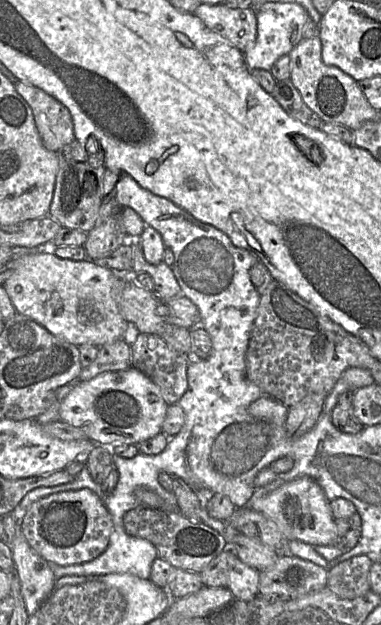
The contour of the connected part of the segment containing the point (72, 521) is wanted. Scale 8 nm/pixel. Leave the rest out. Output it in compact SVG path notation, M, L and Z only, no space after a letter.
M86 488L40 498L22 520L22 532L30 547L48 563L61 566L86 563L101 555L109 544L112 527L102 499Z

